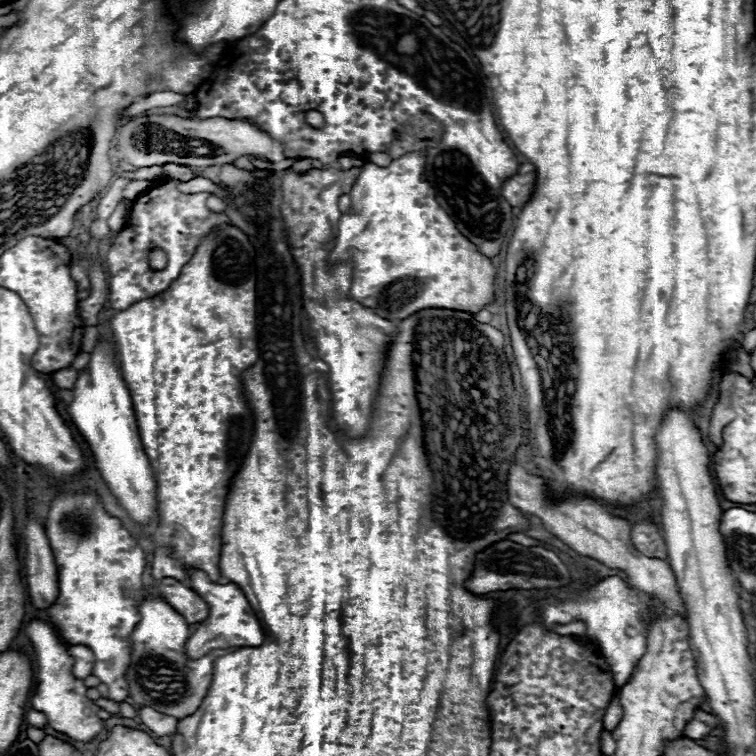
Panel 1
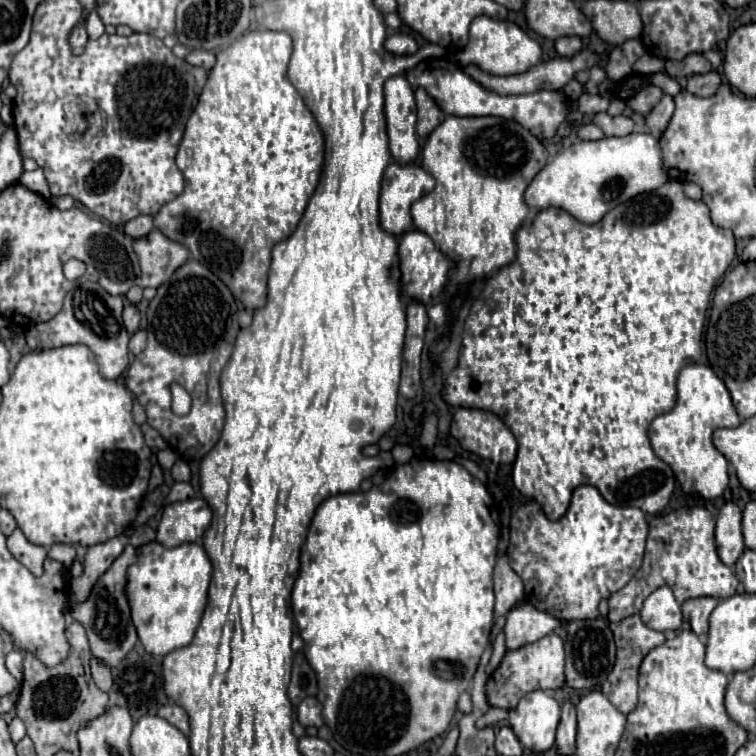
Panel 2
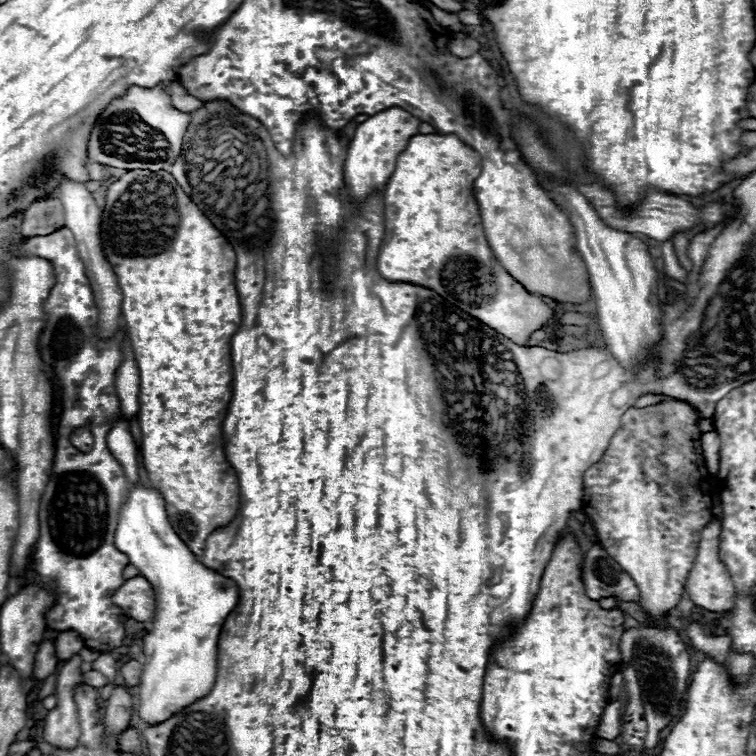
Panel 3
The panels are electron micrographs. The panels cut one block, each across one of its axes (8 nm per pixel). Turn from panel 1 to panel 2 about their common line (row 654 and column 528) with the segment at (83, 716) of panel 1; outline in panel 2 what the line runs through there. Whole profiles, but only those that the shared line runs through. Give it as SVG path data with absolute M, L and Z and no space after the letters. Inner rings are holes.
M478 16L470 24L470 42L458 54L458 60L462 66L476 64L478 68L482 68L484 72L490 72L494 76L510 76L510 74L522 74L528 68L538 66L542 62L542 48L536 40L522 28L518 28L514 22Z

